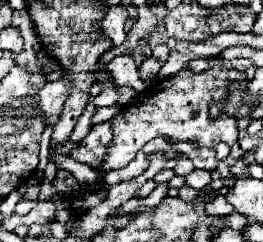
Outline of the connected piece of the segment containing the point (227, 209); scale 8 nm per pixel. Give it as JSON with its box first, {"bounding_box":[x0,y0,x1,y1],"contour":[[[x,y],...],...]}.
{"bounding_box":[205,195,233,217],"contour":[[[217,195],[217,197],[213,197],[211,201],[205,203],[205,211],[207,211],[209,215],[217,215],[217,217],[221,217],[221,215],[229,215],[229,213],[233,213],[233,207],[227,203],[225,195]]]}

